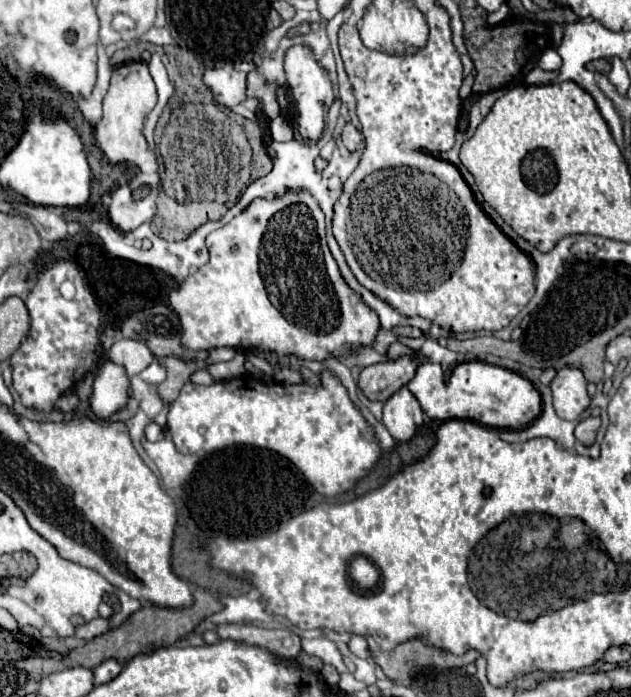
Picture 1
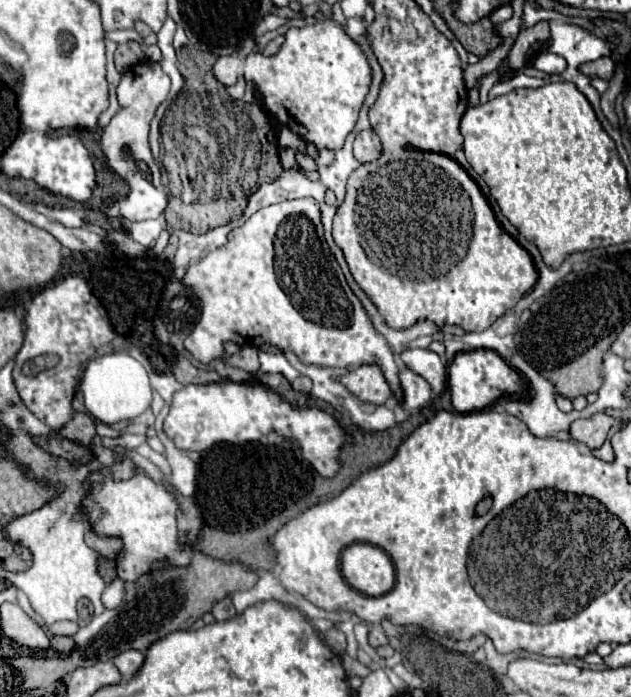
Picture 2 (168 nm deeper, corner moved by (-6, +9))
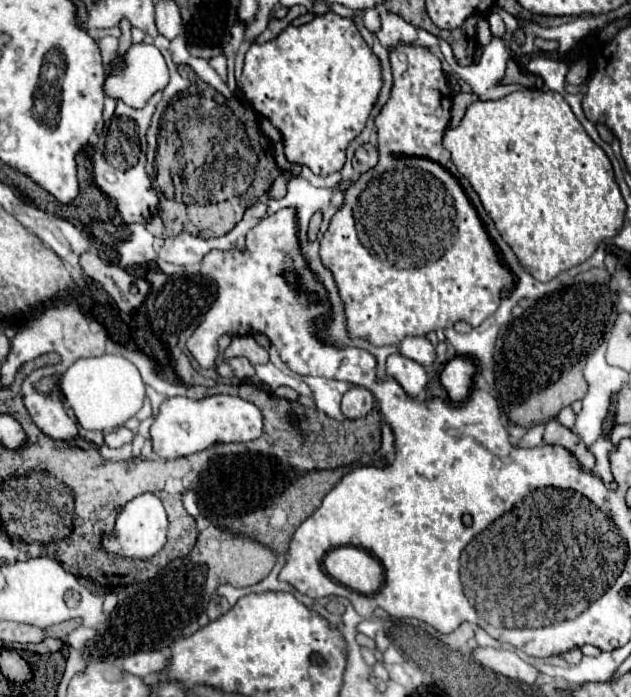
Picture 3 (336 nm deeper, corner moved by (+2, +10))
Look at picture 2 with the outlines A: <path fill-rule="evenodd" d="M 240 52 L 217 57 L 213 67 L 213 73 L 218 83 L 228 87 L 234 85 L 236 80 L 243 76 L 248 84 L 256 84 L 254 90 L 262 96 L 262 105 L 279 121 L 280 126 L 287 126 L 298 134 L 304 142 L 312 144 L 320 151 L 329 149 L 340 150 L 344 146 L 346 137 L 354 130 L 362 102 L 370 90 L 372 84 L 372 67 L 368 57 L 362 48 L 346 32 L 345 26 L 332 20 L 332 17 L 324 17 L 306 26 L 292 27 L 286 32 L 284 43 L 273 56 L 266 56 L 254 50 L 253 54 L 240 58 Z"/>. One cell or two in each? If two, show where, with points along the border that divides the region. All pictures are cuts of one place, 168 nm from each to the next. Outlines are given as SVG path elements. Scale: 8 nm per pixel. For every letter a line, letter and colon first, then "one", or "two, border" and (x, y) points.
A: one

